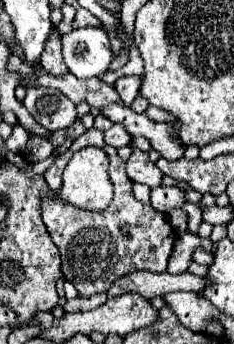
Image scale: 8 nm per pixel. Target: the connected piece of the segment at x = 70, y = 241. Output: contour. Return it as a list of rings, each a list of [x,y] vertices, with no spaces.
[[[91,128],[85,134],[81,134],[73,142],[73,146],[49,166],[49,170],[45,172],[45,182],[51,192],[59,192],[63,184],[61,176],[67,162],[71,160],[73,152],[81,150],[83,146],[97,146],[105,150],[105,154],[109,156],[109,178],[113,182],[113,194],[115,194],[111,204],[101,212],[91,212],[77,208],[57,196],[47,196],[41,200],[41,218],[47,226],[49,236],[53,238],[53,242],[61,252],[61,270],[65,280],[69,280],[81,296],[89,298],[93,294],[107,292],[109,286],[123,274],[131,274],[137,270],[165,272],[177,234],[169,226],[163,212],[157,212],[149,204],[137,202],[133,198],[131,190],[133,182],[125,174],[125,162],[117,156],[115,148],[105,146],[101,130]]]

